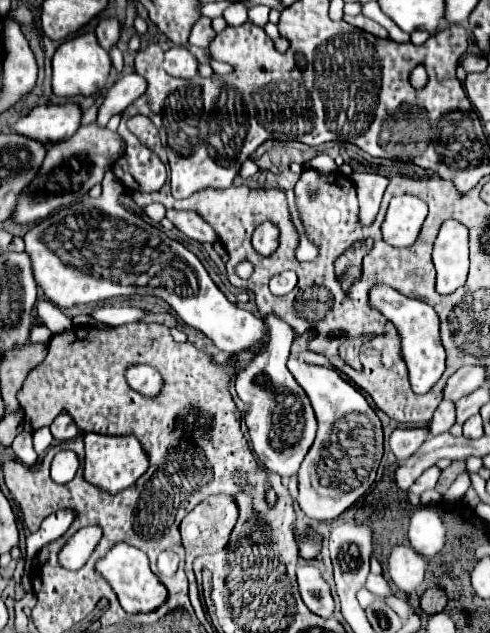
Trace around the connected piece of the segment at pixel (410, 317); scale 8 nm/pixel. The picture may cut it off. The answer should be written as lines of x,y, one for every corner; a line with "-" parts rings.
378,283
370,289
368,293
370,307
380,311
396,329
400,337
400,347
402,347
402,359
408,367
408,381
414,393
426,393
430,387
440,379
444,373
444,347
440,343
440,317
432,307
426,303
420,303
416,299
410,299
396,291
390,285

